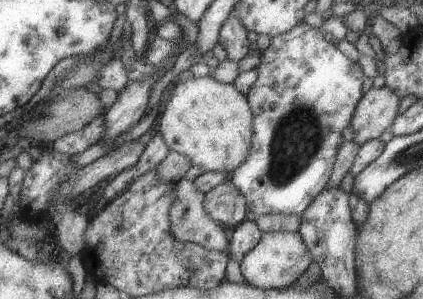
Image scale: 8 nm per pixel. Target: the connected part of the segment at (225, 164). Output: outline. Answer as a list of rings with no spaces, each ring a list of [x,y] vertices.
[[[186,73],[168,88],[164,101],[164,110],[157,129],[161,131],[170,150],[189,157],[193,166],[202,168],[205,173],[225,171],[226,179],[230,180],[233,172],[247,160],[252,147],[254,113],[247,97],[241,94],[233,83],[223,84],[209,76],[197,78]]]

